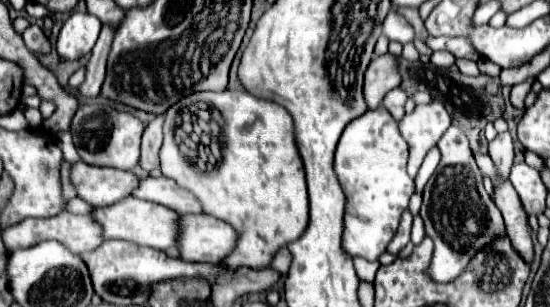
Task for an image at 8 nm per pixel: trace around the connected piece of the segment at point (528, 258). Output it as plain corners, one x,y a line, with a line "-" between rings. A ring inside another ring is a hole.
476,152
474,156
476,156
476,164
478,164
480,172
484,176
488,176
494,184
494,202
498,204
498,208
504,216
506,232
508,232
508,238
510,238
514,250
522,256
522,260
526,264
532,264
534,240
532,240
532,230
528,226
528,214
520,202
518,192
514,190
514,186
510,184
508,178
500,178
498,168
488,154

